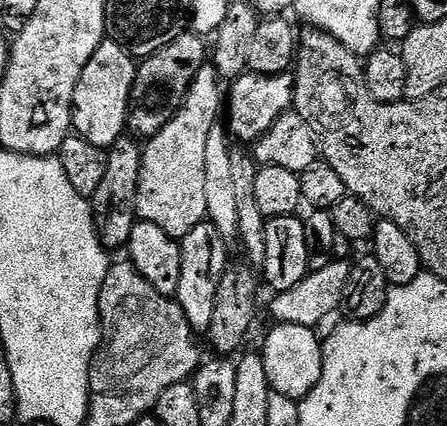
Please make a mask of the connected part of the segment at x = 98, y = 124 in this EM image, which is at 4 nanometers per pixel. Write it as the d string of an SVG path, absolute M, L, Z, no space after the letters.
M105 38L98 45L94 57L86 61L86 69L82 69L82 77L78 77L78 89L74 89L72 102L72 131L80 135L90 145L102 148L112 147L117 141L125 138L128 126L128 106L130 105L130 89L134 85L137 60L122 45Z

